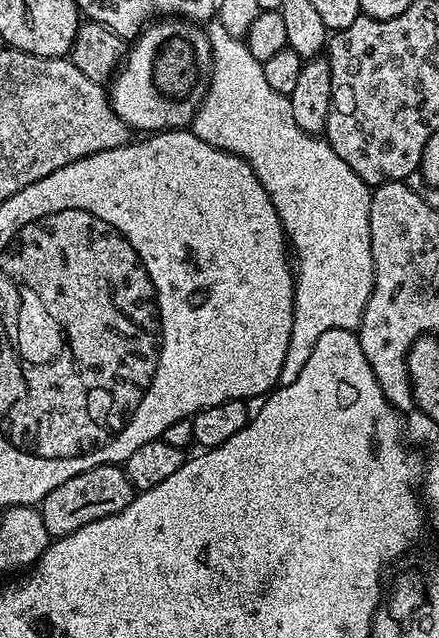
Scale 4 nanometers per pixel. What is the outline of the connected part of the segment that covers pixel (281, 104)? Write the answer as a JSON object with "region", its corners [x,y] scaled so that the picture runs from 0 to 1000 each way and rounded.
{"region":[[[487,28],[467,39],[469,58],[478,67],[478,129],[469,133],[469,152],[446,172],[437,204],[446,216],[474,223],[513,238],[538,241],[574,260],[583,279],[620,310],[629,335],[651,364],[658,387],[679,400],[674,408],[674,437],[670,440],[670,498],[665,530],[656,530],[656,555],[638,580],[642,602],[674,599],[674,586],[692,580],[720,530],[738,517],[768,514],[813,516],[825,505],[829,480],[852,453],[852,412],[847,411],[847,367],[843,365],[843,303],[845,290],[834,288],[756,235],[756,229],[731,212],[708,210],[674,197],[665,185],[661,152],[620,141],[601,122],[597,96],[574,91],[558,61],[531,56],[497,30]]]}

